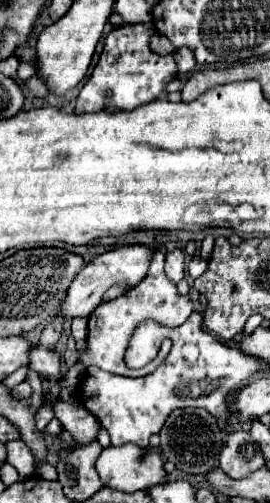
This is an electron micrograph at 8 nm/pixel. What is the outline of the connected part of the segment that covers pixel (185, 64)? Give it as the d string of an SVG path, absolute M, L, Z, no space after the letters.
M190 49L176 51L174 59L176 59L176 65L178 65L178 73L190 73L196 67L196 59L194 59Z

